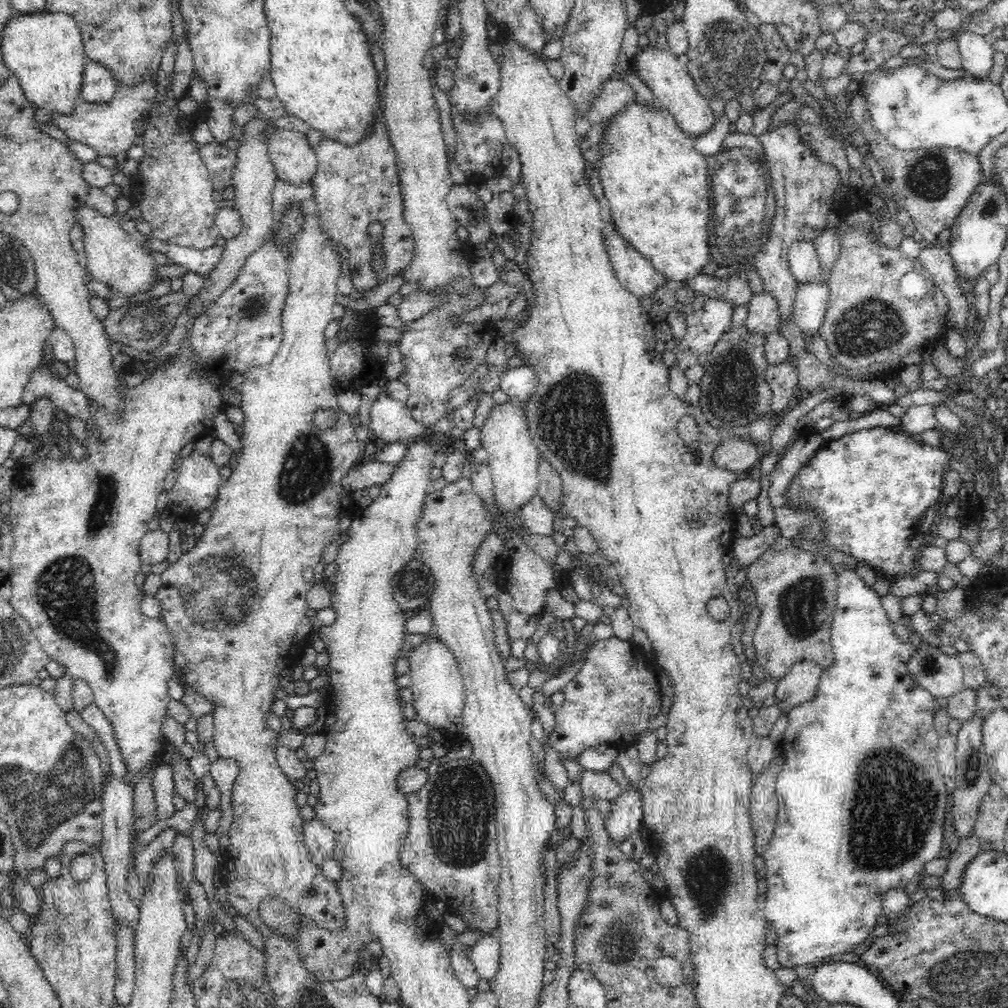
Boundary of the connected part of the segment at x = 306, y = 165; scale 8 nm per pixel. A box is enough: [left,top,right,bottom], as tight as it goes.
[268,129,317,185]

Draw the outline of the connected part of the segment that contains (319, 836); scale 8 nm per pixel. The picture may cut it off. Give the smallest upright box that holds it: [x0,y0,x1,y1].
[303,820,335,866]

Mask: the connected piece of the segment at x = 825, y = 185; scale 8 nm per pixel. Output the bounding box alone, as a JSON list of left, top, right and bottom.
[752,122,840,322]

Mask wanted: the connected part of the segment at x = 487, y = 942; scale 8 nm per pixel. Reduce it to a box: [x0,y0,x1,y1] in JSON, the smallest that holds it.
[466,934,500,982]

